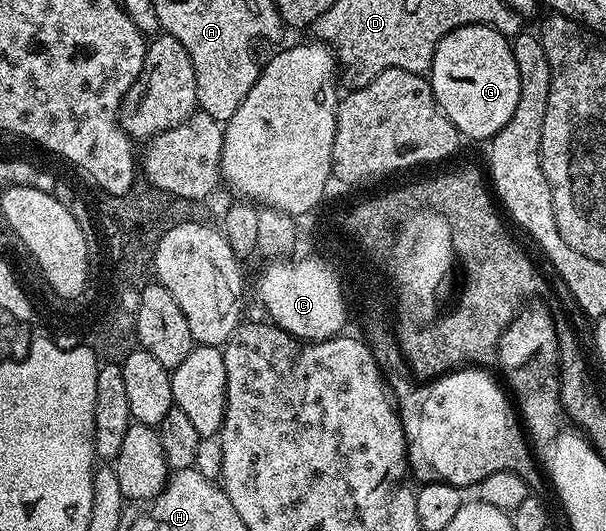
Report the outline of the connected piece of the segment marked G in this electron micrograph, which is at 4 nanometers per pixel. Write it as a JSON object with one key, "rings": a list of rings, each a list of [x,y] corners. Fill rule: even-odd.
{"rings":[[[460,26],[447,32],[447,36],[443,36],[435,48],[433,66],[427,72],[427,77],[441,111],[448,116],[449,123],[456,128],[457,133],[466,139],[492,140],[501,131],[503,124],[511,120],[511,112],[515,112],[519,104],[519,68],[515,68],[510,39],[486,26]]]}

